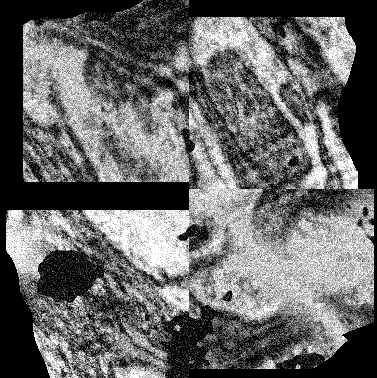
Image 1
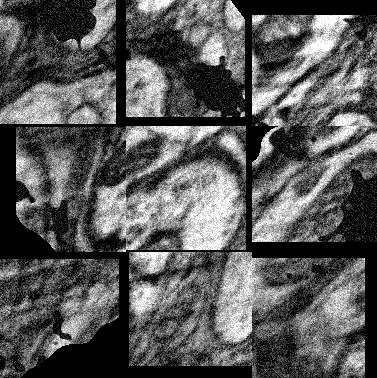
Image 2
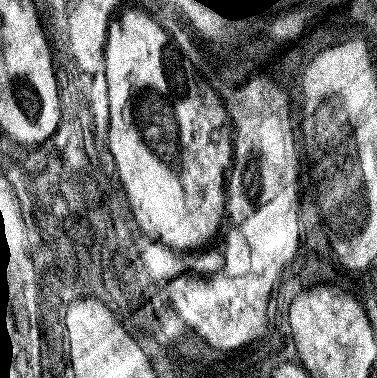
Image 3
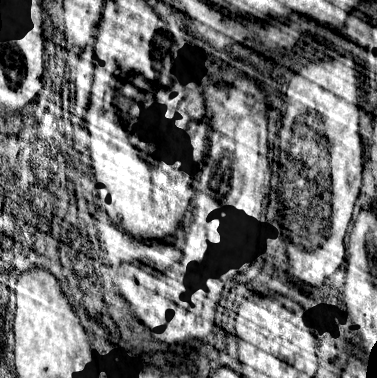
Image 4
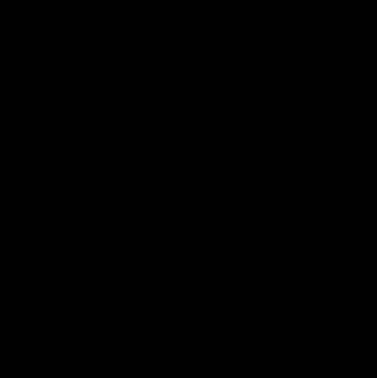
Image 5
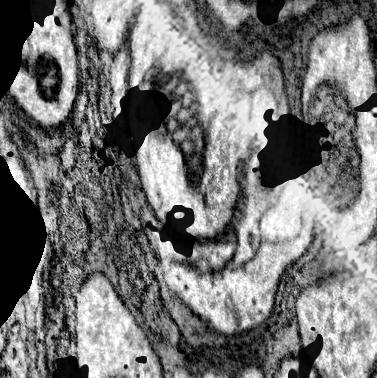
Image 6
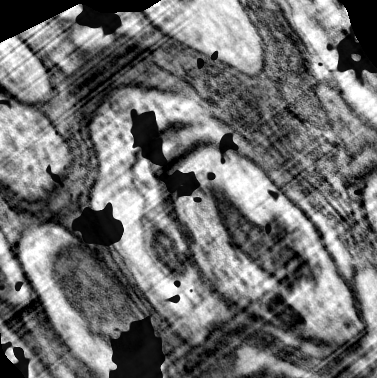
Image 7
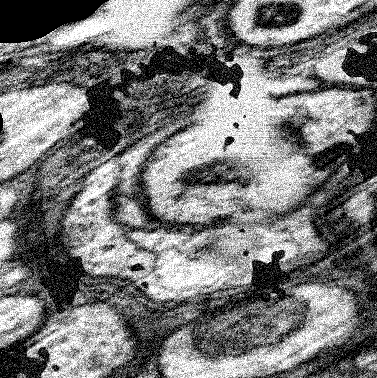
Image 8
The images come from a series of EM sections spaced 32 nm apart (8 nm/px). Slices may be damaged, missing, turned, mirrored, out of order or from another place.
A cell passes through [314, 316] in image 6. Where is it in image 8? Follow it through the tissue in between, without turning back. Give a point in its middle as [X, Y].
[74, 349]

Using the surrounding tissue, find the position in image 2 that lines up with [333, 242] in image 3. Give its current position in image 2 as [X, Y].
[13, 54]

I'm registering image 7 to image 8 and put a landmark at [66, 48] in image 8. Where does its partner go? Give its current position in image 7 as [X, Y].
[294, 28]

